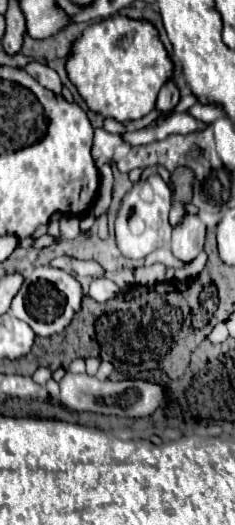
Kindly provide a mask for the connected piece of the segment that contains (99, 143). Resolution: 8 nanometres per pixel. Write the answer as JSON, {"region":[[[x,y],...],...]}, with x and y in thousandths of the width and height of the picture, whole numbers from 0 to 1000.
{"region":[[[438,244],[400,248],[396,286],[387,293],[404,297],[404,316],[430,320],[447,309],[481,301],[481,286],[523,274],[523,263],[506,255],[464,255]]]}

